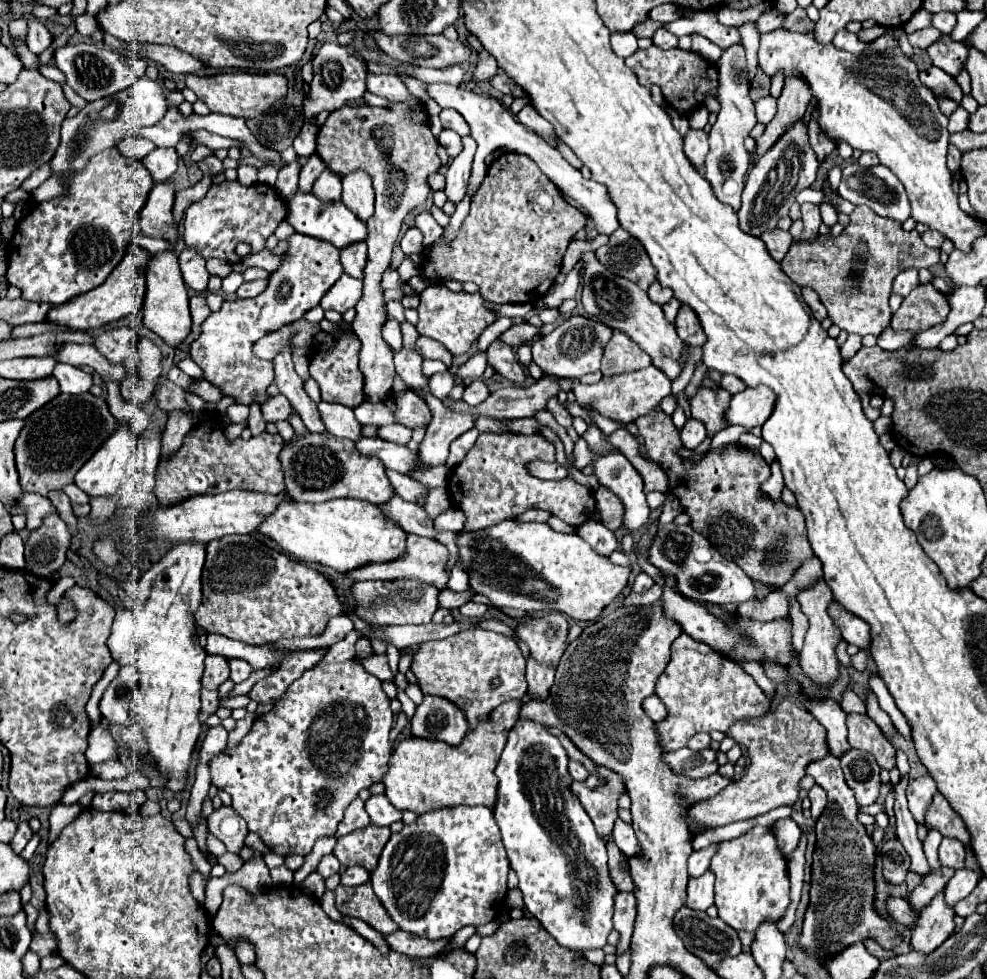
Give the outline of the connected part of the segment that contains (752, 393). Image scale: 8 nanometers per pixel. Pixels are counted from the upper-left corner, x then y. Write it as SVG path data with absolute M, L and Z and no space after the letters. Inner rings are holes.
M767 386L745 388L743 392L731 396L729 408L725 410L725 422L729 426L739 424L745 430L763 426L773 412L773 402L775 394Z

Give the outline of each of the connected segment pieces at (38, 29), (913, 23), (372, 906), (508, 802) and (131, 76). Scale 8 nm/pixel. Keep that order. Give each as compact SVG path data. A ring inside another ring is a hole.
M29 20L29 32L27 32L27 46L33 54L41 54L43 50L47 50L53 42L53 36L49 34L49 30L37 22L37 20Z
M921 8L921 10L917 10L917 12L913 14L912 18L904 24L904 30L906 34L911 34L917 30L931 26L931 20L931 12L927 12L925 8Z
M369 882L353 888L337 886L335 900L337 900L337 910L341 914L361 918L381 934L393 934L399 930L397 924L389 920L389 914L385 912L385 908L381 908L381 900L377 900L373 888L369 888Z
M521 720L517 722L509 736L507 736L507 744L503 748L503 754L499 758L499 764L495 768L495 776L499 778L499 788L497 788L497 800L495 800L495 808L493 808L493 814L495 814L495 820L497 820L497 826L501 830L501 836L503 836L503 844L505 844L505 850L507 850L507 856L509 856L509 862L513 866L513 870L517 872L519 876L519 890L523 892L523 898L525 898L525 908L543 924L543 928L557 940L557 944L561 944L563 948L569 948L571 952L575 952L575 960L577 962L585 962L585 952L587 950L601 950L605 944L607 944L607 936L609 932L613 930L613 906L615 906L615 896L617 896L617 888L613 884L613 878L609 874L609 864L607 864L607 846L605 842L601 840L601 836L597 834L595 826L593 826L593 820L589 818L589 814L583 810L581 802L573 796L571 792L571 776L567 772L567 764L569 764L569 758L567 758L567 752L563 750L563 746L559 744L559 740L555 736L551 736L545 726L541 724L535 724L535 722L529 722L529 720ZM559 794L563 798L563 816L565 816L565 822L567 824L561 824L565 826L565 832L561 828L561 836L559 836Z
M87 42L87 44L67 44L63 48L55 50L55 66L67 76L67 84L87 102L111 96L119 90L129 88L139 76L145 74L147 68L147 60L137 56L137 54L129 54L129 52L115 52L107 46L95 44L95 42Z

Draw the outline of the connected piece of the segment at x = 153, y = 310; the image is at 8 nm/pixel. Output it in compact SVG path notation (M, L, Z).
M161 252L155 254L147 268L147 296L143 304L143 324L159 334L165 344L179 348L185 338L191 334L191 312L189 312L189 296L185 282L179 272L177 256L173 252Z

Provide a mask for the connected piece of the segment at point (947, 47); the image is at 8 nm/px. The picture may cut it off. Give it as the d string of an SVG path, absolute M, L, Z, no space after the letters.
M943 34L941 40L937 40L937 44L931 44L927 48L927 52L929 52L933 64L951 76L957 76L967 60L967 46L963 42L953 40L947 34Z

